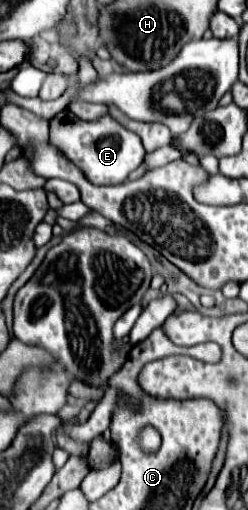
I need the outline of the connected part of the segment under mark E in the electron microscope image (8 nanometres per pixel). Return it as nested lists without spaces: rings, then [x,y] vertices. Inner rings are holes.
[[[65,109],[51,119],[51,137],[53,145],[57,145],[67,157],[73,157],[73,161],[77,161],[77,167],[95,185],[125,183],[129,173],[135,171],[145,157],[145,149],[141,145],[139,135],[125,129],[109,115],[97,121],[81,121],[71,111]]]

